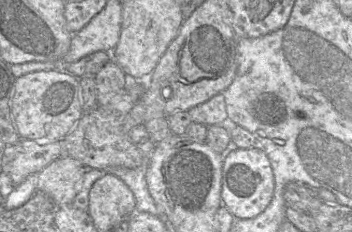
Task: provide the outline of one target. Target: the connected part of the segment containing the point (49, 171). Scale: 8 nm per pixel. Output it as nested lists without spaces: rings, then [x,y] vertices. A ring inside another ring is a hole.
[[[63,156],[53,160],[37,174],[37,191],[46,193],[58,206],[72,205],[81,189],[82,178],[87,169],[84,164],[72,157]]]

